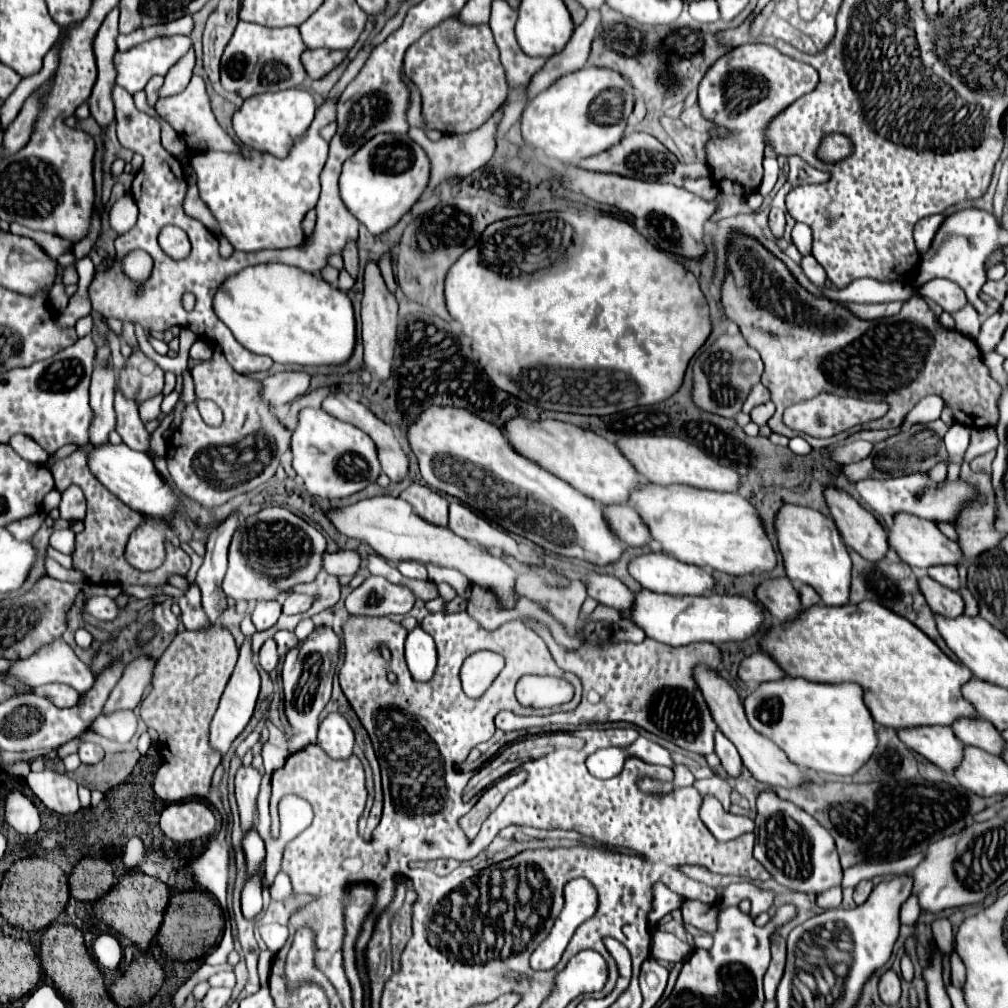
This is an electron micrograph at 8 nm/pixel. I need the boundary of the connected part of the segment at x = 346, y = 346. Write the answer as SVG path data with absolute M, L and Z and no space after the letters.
M267 263L245 267L245 271L229 277L223 287L219 287L213 309L245 349L257 355L267 355L275 363L295 363L303 367L343 365L355 351L355 311L349 295L337 287L331 287L325 279L309 275L291 265Z

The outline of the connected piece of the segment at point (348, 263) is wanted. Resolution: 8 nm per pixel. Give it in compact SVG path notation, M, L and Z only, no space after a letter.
M347 243L345 251L343 251L343 261L345 261L345 269L349 271L349 275L353 279L357 279L357 275L359 275L359 253L357 253L355 243Z

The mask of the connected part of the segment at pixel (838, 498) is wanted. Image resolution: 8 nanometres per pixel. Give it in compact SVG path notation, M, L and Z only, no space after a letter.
M829 487L825 491L825 499L831 509L831 519L837 523L837 529L841 531L845 543L863 559L869 559L873 563L885 559L889 541L881 523L853 497L837 491L835 487Z

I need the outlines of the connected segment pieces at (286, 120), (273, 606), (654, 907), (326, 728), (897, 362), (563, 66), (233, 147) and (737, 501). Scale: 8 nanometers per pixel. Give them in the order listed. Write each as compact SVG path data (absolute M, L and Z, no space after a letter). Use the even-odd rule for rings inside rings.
M293 87L279 93L255 95L243 101L241 109L233 115L233 129L239 141L245 143L247 147L281 157L285 155L285 151L289 151L289 143L311 125L313 115L315 115L315 101L311 93Z
M259 601L251 619L253 619L253 625L257 627L257 631L263 631L263 629L269 629L271 625L277 623L281 615L281 601Z
M655 883L653 885L653 899L651 899L651 911L647 913L647 921L651 927L655 927L667 913L675 911L677 907L683 905L683 899L673 893L667 885Z
M329 713L319 725L317 743L331 759L349 759L353 755L355 735L343 715Z
M737 237L731 243L729 273L721 295L723 313L739 325L745 341L759 351L765 363L761 383L771 391L771 401L777 407L767 423L775 433L787 437L799 435L813 449L823 449L861 429L899 427L915 403L931 393L941 395L953 409L955 419L963 425L987 427L995 425L999 419L997 403L1003 389L991 379L989 369L981 361L979 347L959 331L945 331L921 295L907 299L901 313L887 317L885 323L881 323L881 319L861 321L841 303L827 297L813 297L801 289L787 267L749 237ZM789 311L809 311L813 325L799 325L791 319L793 315L789 315ZM821 389L865 401L887 401L891 409L877 421L869 421L829 439L815 439L789 429L783 423L783 411L795 403L813 399Z
M589 9L585 21L579 27L575 27L575 31L573 31L569 43L563 47L563 51L551 55L547 59L545 67L537 75L533 75L531 85L529 85L529 99L531 99L531 95L537 95L539 91L547 89L555 79L585 67L585 61L589 57L591 43L595 39L599 23L601 23L601 11Z
M193 75L193 79L189 81L187 89L183 93L171 95L171 97L161 97L155 103L155 111L161 119L165 119L177 133L179 137L185 139L197 139L197 135L203 135L203 145L207 149L219 149L219 151L239 151L239 145L227 137L227 133L219 127L219 123L215 121L215 115L211 113L211 105L209 105L209 97L205 91L205 83L199 75Z
M647 483L633 495L631 505L641 519L649 523L653 539L679 561L737 577L771 573L777 567L777 549L765 533L763 519L741 495L697 491L695 487L657 487L655 483Z

